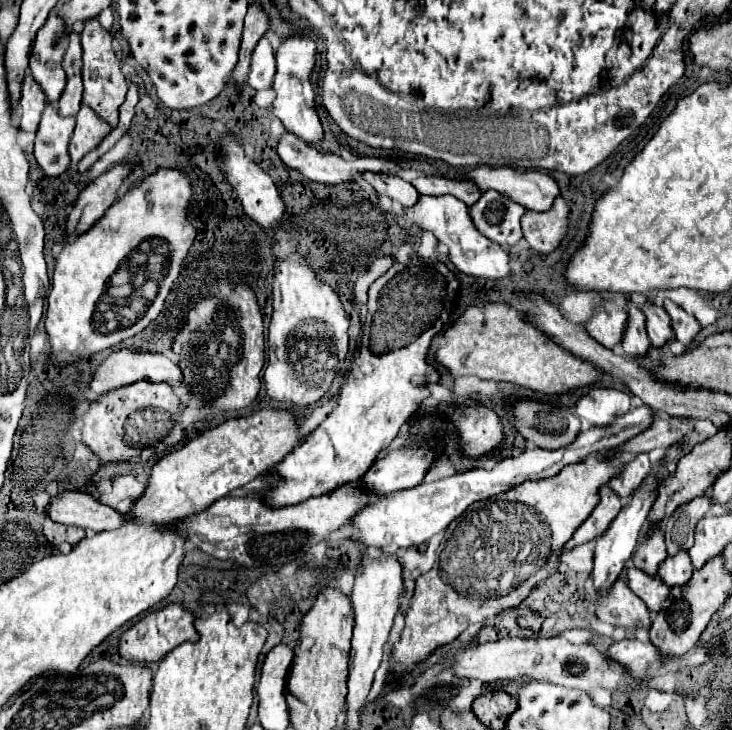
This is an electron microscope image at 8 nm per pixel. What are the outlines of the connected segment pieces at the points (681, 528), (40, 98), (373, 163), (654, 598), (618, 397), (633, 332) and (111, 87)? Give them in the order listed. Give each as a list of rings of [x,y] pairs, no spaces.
[[[709,496],[695,498],[685,506],[679,506],[671,518],[667,518],[665,526],[665,544],[667,554],[673,556],[679,550],[689,550],[693,546],[693,530],[695,524],[709,512],[713,504],[709,502]]]
[[[27,74],[23,80],[23,90],[21,90],[21,124],[19,124],[19,128],[23,132],[37,132],[43,108],[45,108],[45,94],[41,94],[41,88]]]
[[[285,132],[279,140],[279,146],[277,146],[277,152],[281,156],[281,160],[293,168],[293,170],[299,170],[305,178],[313,180],[313,182],[323,182],[323,184],[341,184],[341,182],[349,182],[353,178],[353,174],[363,174],[365,170],[373,170],[373,172],[387,172],[391,168],[395,168],[393,160],[391,158],[371,158],[371,156],[365,156],[365,158],[359,158],[355,162],[347,162],[343,160],[341,156],[335,156],[335,154],[319,154],[315,146],[309,146],[307,142],[301,142],[297,136]]]
[[[629,568],[627,578],[629,578],[629,588],[647,604],[651,612],[661,610],[663,602],[669,596],[669,586],[665,586],[659,578],[653,578],[637,568]]]
[[[591,388],[577,400],[575,414],[593,426],[609,426],[629,408],[631,396],[627,392],[615,388]]]
[[[629,302],[629,330],[625,332],[621,346],[629,358],[643,358],[651,348],[645,332],[645,314],[633,302]]]
[[[91,18],[85,22],[85,28],[81,32],[81,46],[83,46],[83,68],[81,68],[81,76],[83,76],[83,102],[93,108],[107,124],[117,126],[119,120],[119,106],[125,100],[127,94],[127,80],[121,74],[121,62],[113,52],[111,46],[111,34],[99,24],[97,18]]]

